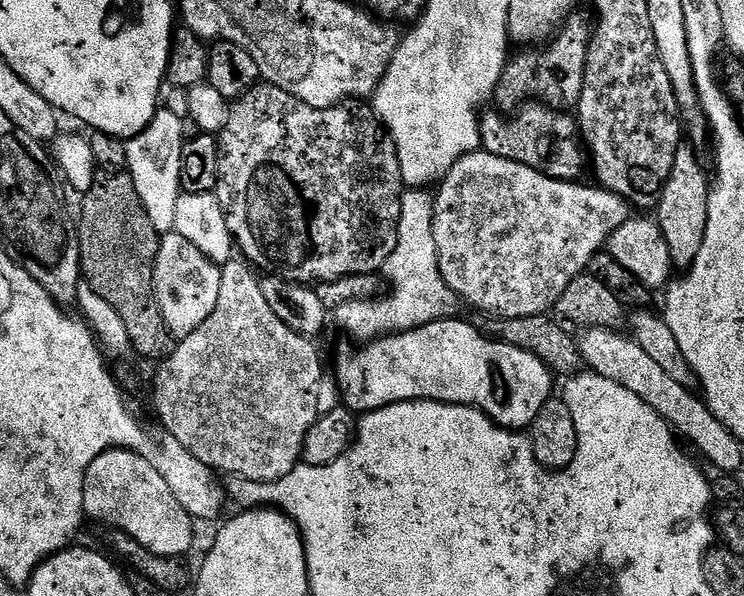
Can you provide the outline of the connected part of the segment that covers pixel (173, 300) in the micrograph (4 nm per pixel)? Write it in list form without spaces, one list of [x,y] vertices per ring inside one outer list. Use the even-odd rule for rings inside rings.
[[[171,232],[161,237],[155,258],[156,300],[168,330],[181,340],[194,332],[213,313],[221,289],[221,267],[209,260],[184,236]]]

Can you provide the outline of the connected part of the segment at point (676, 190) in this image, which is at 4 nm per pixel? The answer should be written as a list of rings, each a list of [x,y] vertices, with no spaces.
[[[682,146],[674,158],[674,170],[670,170],[670,178],[663,192],[658,197],[658,223],[666,238],[666,246],[670,246],[670,258],[677,269],[691,268],[694,258],[698,258],[698,250],[702,250],[702,238],[706,234],[708,221],[708,194],[710,176],[704,173],[700,160]]]

